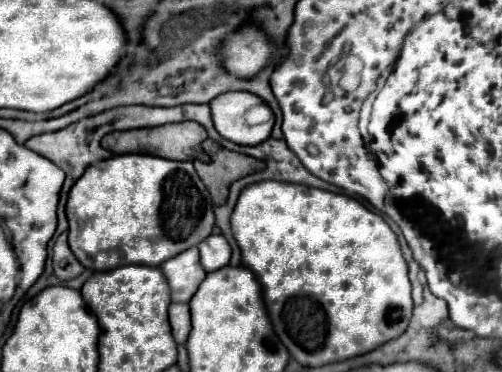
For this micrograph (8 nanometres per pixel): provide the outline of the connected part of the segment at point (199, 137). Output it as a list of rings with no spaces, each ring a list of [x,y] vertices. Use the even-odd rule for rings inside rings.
[[[182,121],[182,123],[170,123],[162,127],[150,127],[150,129],[130,129],[130,131],[112,131],[108,133],[108,145],[112,145],[112,153],[146,153],[156,155],[172,161],[194,161],[200,159],[204,163],[210,161],[210,157],[202,149],[202,141],[206,139],[206,129],[196,121]]]

